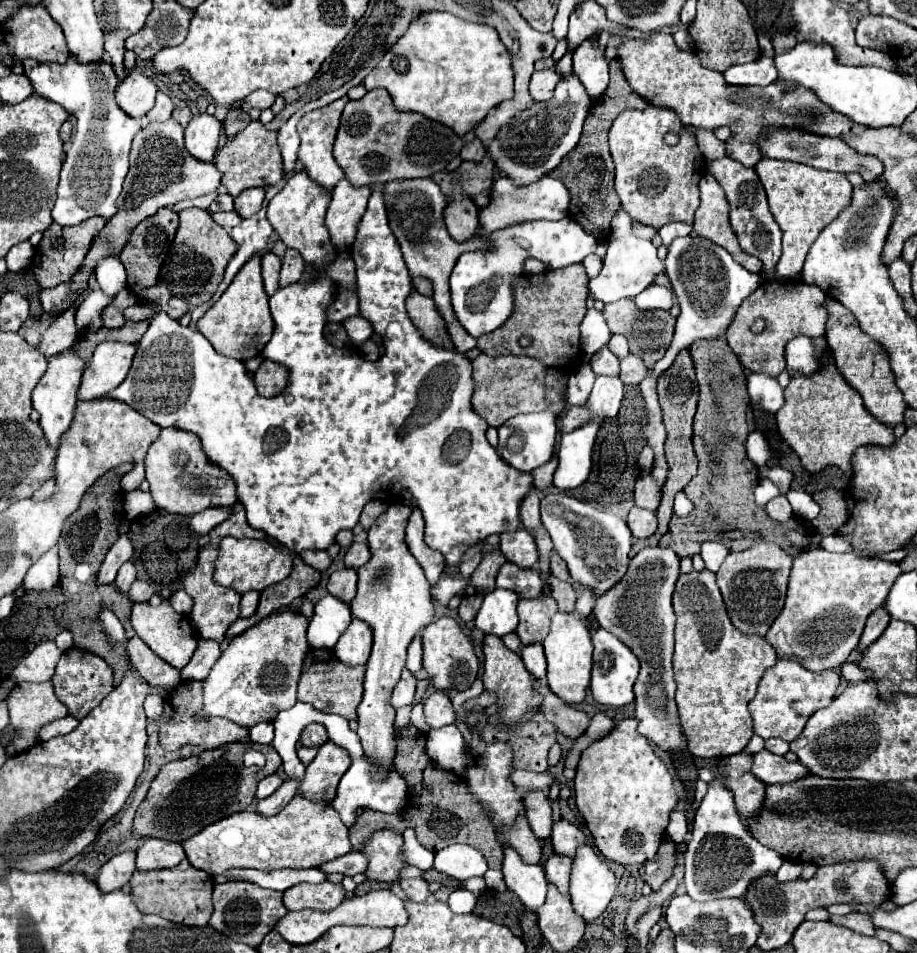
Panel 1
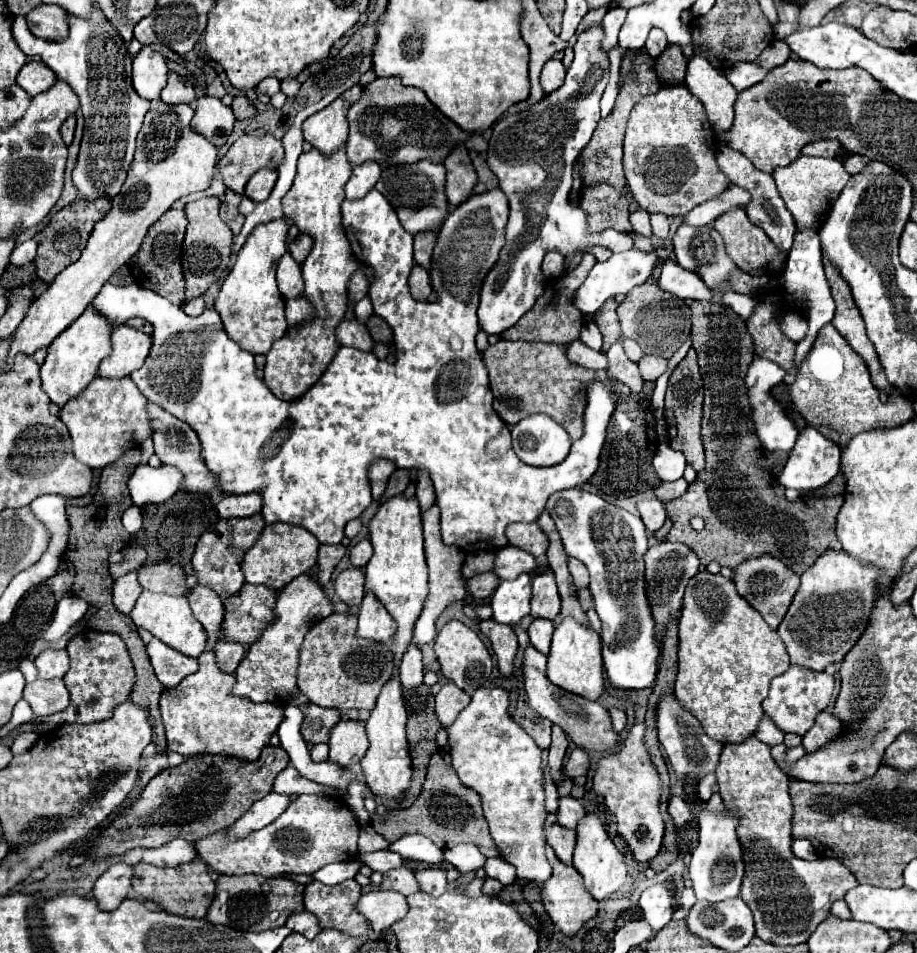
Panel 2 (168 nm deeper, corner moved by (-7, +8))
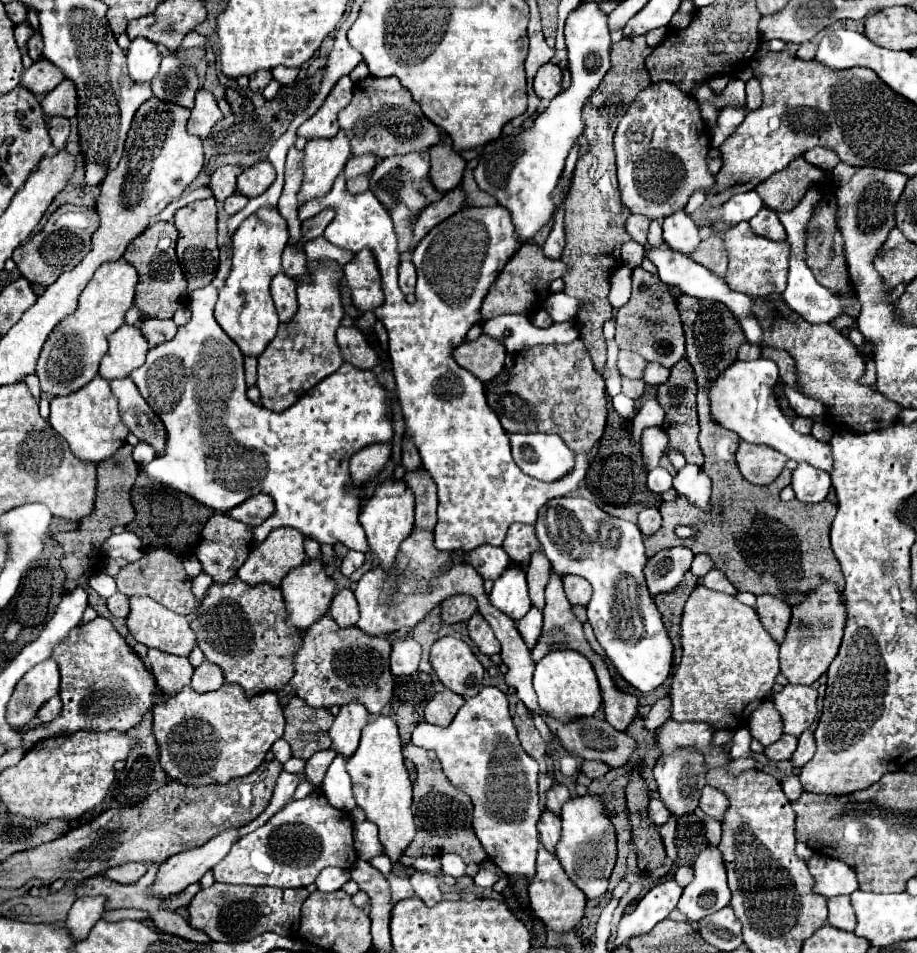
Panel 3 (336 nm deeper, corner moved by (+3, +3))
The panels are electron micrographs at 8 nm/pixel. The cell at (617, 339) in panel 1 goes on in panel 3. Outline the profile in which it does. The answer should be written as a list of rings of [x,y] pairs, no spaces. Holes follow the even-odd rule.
[[[620,351],[618,353],[618,369],[624,377],[640,379],[644,367],[646,367],[646,361],[638,353],[634,353],[634,351]]]

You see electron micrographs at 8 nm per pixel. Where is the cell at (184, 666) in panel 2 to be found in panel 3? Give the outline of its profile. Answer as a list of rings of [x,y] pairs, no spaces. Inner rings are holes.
[[[148,649],[146,659],[150,663],[150,671],[156,679],[156,685],[164,695],[178,693],[192,679],[194,667],[190,665],[188,657],[178,657],[162,653],[158,649]]]

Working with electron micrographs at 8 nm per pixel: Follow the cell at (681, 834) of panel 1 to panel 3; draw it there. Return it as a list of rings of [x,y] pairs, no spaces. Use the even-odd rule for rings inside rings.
[[[652,799],[650,801],[650,805],[648,805],[648,815],[650,815],[650,819],[656,823],[656,825],[664,825],[670,817],[672,817],[672,813],[664,807],[664,803],[660,801],[660,799]]]

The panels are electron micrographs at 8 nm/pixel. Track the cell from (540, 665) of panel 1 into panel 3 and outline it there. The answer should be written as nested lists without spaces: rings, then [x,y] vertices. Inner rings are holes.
[[[532,607],[528,611],[528,615],[524,615],[520,621],[516,621],[516,627],[518,627],[524,643],[528,645],[528,649],[532,649],[532,645],[536,645],[540,631],[542,631],[542,611]]]

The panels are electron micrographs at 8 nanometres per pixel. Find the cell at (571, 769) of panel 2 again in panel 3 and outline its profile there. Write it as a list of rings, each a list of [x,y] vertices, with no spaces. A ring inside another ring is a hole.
[[[584,761],[584,763],[582,763],[582,773],[584,773],[586,777],[590,777],[590,779],[596,779],[596,777],[604,775],[608,769],[610,769],[610,767],[604,765],[602,761]]]

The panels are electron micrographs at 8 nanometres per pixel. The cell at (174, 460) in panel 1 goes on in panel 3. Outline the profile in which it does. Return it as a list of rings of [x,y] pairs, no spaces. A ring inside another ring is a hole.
[[[130,377],[126,379],[114,379],[110,381],[110,387],[120,403],[120,415],[122,421],[128,425],[128,429],[144,443],[154,447],[156,455],[164,453],[166,449],[166,429],[160,417],[150,409],[150,405],[144,401],[144,397],[138,393],[136,385]]]

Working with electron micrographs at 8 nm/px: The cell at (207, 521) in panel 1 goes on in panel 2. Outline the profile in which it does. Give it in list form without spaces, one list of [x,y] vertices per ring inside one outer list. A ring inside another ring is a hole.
[[[232,494],[224,496],[218,504],[218,514],[220,518],[248,518],[254,514],[262,512],[262,496],[260,494]]]

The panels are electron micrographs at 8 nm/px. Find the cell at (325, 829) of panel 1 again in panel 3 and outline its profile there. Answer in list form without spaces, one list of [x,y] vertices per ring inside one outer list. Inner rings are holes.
[[[332,749],[318,751],[314,753],[305,764],[306,778],[314,785],[314,791],[300,801],[290,801],[286,807],[282,807],[266,825],[258,827],[256,831],[244,835],[232,849],[230,853],[212,869],[214,879],[220,883],[238,883],[238,885],[274,885],[274,887],[306,887],[314,883],[318,873],[324,867],[340,867],[340,869],[352,869],[352,865],[358,861],[356,849],[354,849],[354,839],[352,839],[352,829],[354,823],[348,813],[340,809],[332,809],[332,805],[326,801],[322,793],[322,779],[332,763],[336,753]]]

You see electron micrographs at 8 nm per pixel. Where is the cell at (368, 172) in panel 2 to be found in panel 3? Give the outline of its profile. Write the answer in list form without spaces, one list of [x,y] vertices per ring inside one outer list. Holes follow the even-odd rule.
[[[364,155],[364,157],[350,157],[344,167],[344,179],[356,179],[360,175],[368,175],[376,167],[376,157]]]

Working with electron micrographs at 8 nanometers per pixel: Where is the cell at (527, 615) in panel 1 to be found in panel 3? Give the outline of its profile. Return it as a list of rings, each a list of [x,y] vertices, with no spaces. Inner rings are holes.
[[[534,553],[532,561],[526,569],[526,579],[528,579],[528,591],[530,591],[530,601],[536,609],[544,609],[544,589],[548,583],[550,575],[550,561],[544,553]]]

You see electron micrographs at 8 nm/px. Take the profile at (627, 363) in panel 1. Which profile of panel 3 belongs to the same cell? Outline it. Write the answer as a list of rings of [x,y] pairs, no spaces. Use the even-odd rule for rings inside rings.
[[[648,363],[646,369],[644,369],[644,381],[648,385],[662,385],[666,379],[668,379],[670,371],[666,367],[662,367],[660,363]]]

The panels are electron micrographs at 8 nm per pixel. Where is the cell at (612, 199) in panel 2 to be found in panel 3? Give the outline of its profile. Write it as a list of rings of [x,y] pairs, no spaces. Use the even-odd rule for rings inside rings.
[[[644,35],[634,39],[622,39],[612,45],[612,69],[606,73],[600,87],[592,93],[590,101],[584,105],[584,139],[590,143],[590,151],[578,159],[572,187],[566,199],[566,247],[562,253],[562,261],[570,265],[568,273],[562,277],[566,287],[564,293],[572,297],[580,297],[584,301],[574,325],[580,331],[580,339],[584,341],[594,369],[602,373],[606,363],[606,341],[602,337],[602,325],[612,319],[612,305],[608,301],[610,285],[606,275],[616,269],[620,263],[620,245],[630,241],[630,235],[624,229],[624,221],[630,215],[630,209],[622,205],[616,181],[616,159],[614,159],[614,131],[620,117],[626,113],[636,95],[646,89],[652,81],[646,73],[644,59],[652,53],[646,45]]]

